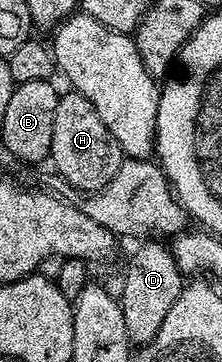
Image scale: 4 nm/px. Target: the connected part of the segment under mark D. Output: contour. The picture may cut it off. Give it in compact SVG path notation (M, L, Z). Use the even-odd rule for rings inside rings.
M148 239L132 257L132 262L124 269L124 286L118 292L118 300L122 307L122 319L126 319L128 340L133 346L147 345L158 335L158 327L166 320L170 307L174 307L174 299L186 284L185 274L180 272L171 248L156 239Z

